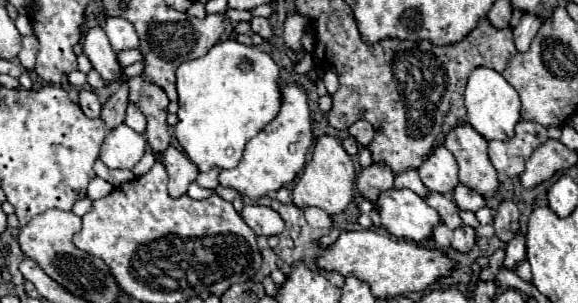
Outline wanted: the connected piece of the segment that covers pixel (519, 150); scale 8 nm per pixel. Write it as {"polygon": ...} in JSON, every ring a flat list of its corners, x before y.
{"polygon":[[521,120,511,140,489,142,489,156,499,174,507,174,515,178,515,176,521,176,527,158,547,140,549,136,547,136,545,126]]}

